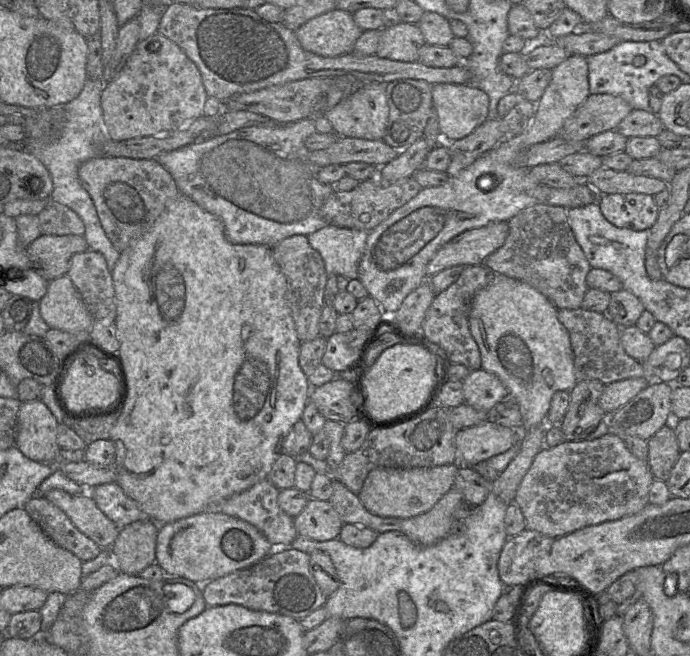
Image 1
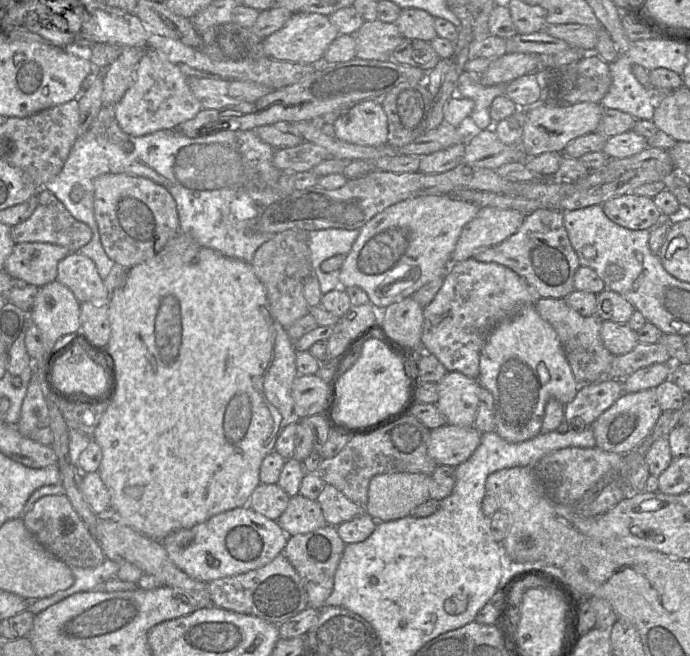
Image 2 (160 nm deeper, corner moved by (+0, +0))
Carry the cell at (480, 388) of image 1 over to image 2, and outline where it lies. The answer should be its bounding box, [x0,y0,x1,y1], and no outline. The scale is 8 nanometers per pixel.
[437,371,482,426]

